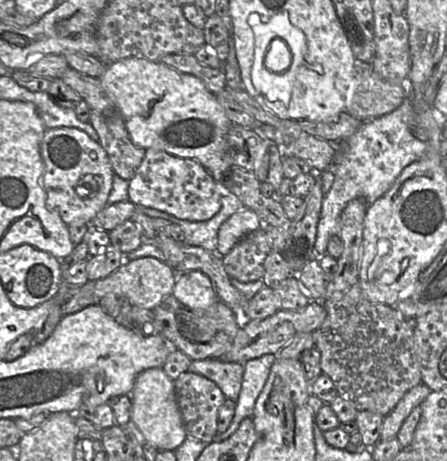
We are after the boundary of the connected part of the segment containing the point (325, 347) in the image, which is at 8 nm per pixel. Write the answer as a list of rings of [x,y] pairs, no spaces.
[[[359,283],[354,284],[339,300],[326,299],[322,302],[324,308],[327,312],[326,318],[322,325],[312,332],[315,347],[319,349],[321,354],[321,370],[333,381],[338,394],[350,401],[358,411],[368,410],[378,413],[382,416],[389,414],[401,398],[405,395],[407,391],[411,388],[422,383],[421,371],[418,364],[418,356],[415,353],[415,343],[414,343],[414,327],[408,323],[408,319],[398,311],[397,309],[390,307],[378,302],[371,302],[368,300]]]

